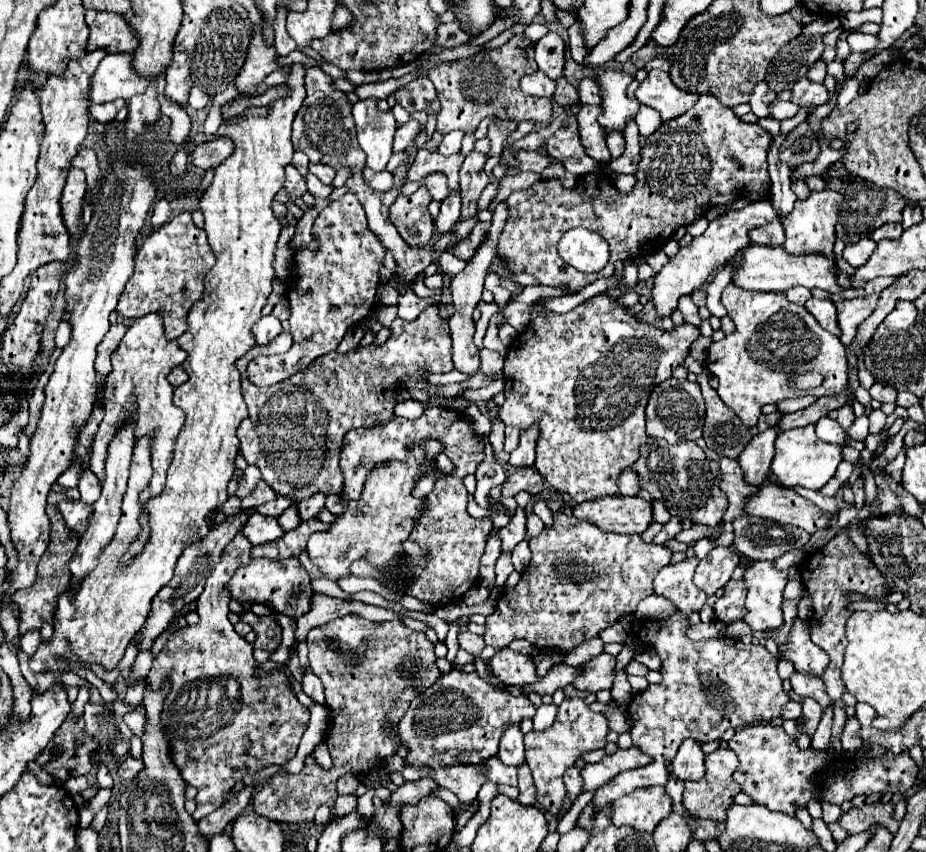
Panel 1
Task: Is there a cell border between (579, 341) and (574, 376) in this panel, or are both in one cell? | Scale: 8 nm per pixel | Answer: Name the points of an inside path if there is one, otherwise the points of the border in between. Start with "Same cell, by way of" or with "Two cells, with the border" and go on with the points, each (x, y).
Same cell, by way of (574, 374)

